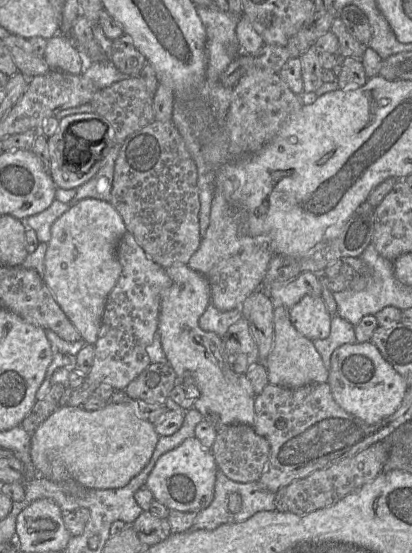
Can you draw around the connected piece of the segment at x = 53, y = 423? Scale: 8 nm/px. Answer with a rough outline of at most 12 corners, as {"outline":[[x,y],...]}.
{"outline":[[129,400],[63,405],[31,434],[39,475],[115,489],[158,438]]}

